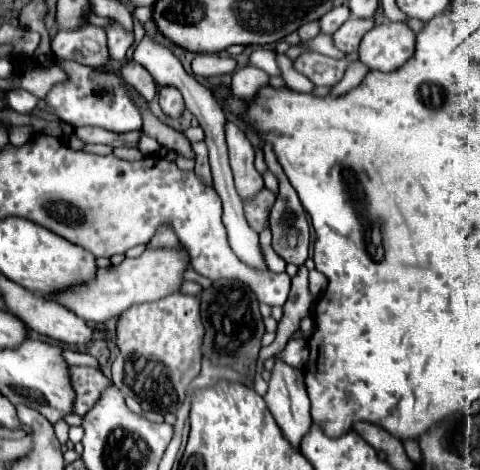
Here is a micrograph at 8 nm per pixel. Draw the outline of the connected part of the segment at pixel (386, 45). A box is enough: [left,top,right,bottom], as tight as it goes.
[360,22,416,70]

